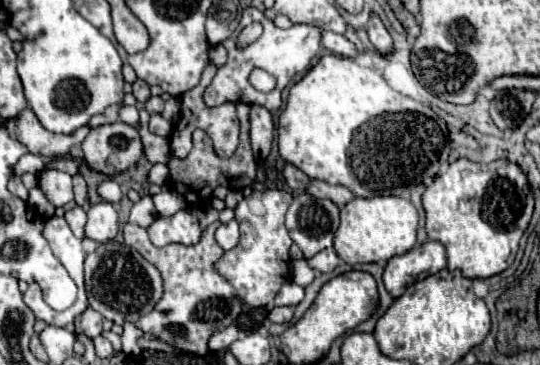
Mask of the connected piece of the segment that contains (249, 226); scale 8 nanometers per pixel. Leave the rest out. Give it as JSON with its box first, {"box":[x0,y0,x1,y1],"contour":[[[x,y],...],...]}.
{"box":[216,189,292,307],"contour":[[[266,189],[254,191],[250,197],[244,197],[234,209],[236,221],[240,223],[240,243],[226,251],[224,257],[216,263],[216,269],[226,277],[232,287],[238,291],[244,303],[250,307],[266,307],[272,303],[276,291],[288,281],[290,275],[290,255],[288,249],[292,239],[284,227],[284,213],[290,207],[292,193],[284,189]]]}

